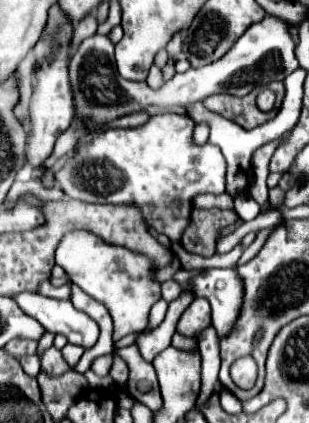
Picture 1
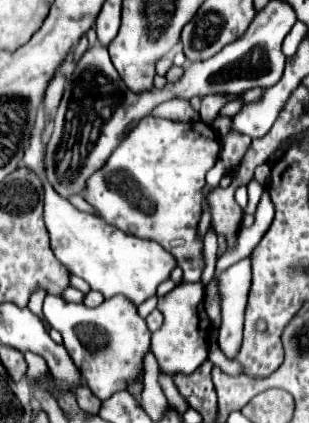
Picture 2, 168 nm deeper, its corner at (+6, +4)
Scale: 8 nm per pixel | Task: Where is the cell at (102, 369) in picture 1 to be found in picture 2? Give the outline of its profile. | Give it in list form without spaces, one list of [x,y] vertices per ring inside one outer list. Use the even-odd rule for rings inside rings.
[[[47,295],[43,301],[43,317],[51,329],[61,333],[67,353],[87,379],[93,395],[101,401],[125,389],[139,375],[143,355],[149,351],[151,333],[147,333],[145,319],[137,315],[137,307],[129,305],[125,297],[105,299],[101,307],[89,309],[81,303],[69,303],[59,295]]]

